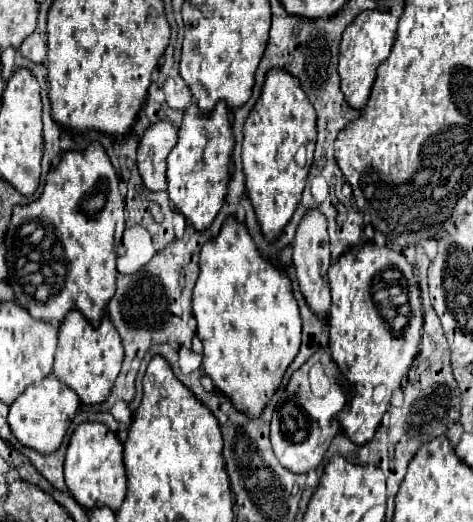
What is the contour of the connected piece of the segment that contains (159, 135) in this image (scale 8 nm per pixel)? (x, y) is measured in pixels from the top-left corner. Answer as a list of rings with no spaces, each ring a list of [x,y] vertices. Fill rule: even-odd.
[[[170,120],[150,124],[138,144],[138,170],[146,188],[166,190],[166,158],[178,142],[178,132]]]

